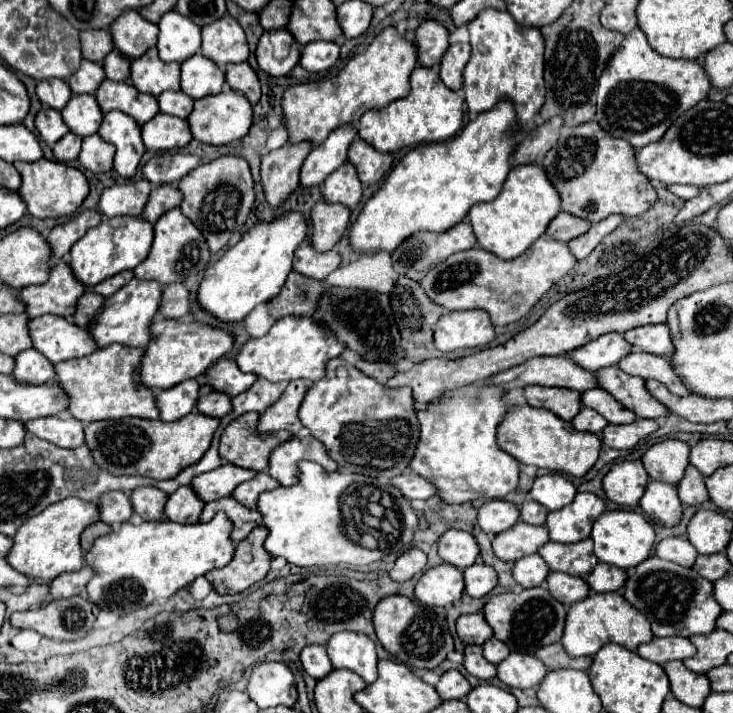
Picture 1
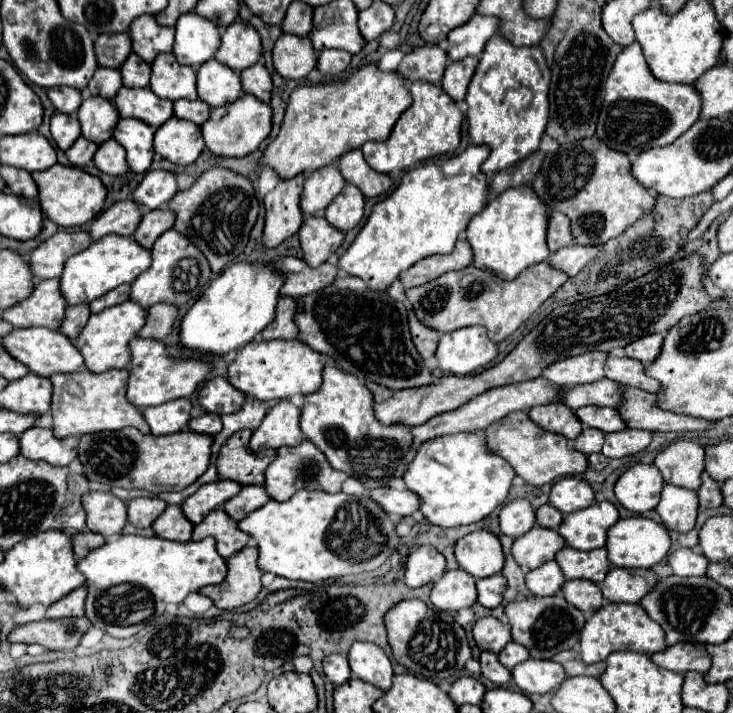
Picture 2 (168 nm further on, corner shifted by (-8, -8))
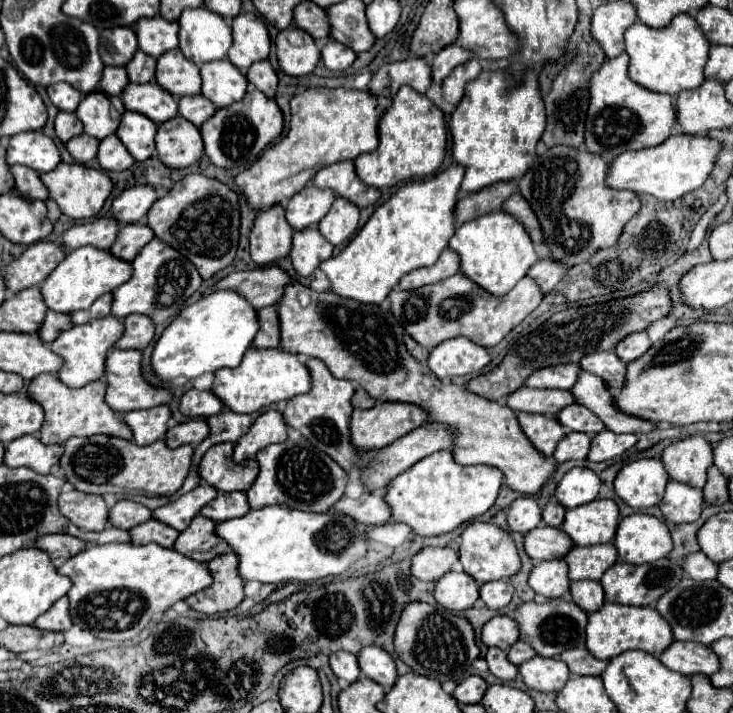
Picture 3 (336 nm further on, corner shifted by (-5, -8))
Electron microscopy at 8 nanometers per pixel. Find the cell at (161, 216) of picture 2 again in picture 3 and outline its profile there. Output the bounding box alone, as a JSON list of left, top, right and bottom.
[109,223,153,261]

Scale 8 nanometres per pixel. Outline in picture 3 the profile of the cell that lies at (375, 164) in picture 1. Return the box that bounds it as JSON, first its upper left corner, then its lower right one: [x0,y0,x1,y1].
[313,161,381,207]

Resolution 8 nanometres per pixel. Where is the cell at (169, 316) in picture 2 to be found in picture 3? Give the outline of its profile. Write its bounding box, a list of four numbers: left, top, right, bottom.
[115,313,155,349]

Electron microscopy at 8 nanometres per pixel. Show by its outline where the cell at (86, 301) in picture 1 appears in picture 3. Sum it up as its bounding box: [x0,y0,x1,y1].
[39,311,73,343]

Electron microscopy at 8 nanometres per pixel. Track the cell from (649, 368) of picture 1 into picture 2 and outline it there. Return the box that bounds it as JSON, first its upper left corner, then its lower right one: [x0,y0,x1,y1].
[604,353,662,393]

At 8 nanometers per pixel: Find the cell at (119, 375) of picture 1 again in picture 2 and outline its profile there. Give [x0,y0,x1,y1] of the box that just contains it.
[48,369,148,439]

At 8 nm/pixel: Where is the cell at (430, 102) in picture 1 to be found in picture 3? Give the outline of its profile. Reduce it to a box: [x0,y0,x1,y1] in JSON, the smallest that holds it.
[355,87,447,189]

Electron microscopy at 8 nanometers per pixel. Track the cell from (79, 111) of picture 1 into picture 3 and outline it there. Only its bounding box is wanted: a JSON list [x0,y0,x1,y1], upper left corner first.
[75,91,125,141]

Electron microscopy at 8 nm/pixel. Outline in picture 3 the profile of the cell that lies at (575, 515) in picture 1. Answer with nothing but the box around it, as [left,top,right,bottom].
[563,499,619,547]

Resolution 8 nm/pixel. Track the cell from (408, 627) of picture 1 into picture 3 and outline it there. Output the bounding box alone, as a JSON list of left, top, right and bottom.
[395,601,481,683]

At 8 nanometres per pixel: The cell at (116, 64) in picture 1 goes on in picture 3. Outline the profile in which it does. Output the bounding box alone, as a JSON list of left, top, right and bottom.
[125,51,155,83]

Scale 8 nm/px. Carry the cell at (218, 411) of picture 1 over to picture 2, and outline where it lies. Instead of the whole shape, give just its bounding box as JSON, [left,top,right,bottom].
[188,413,222,435]

